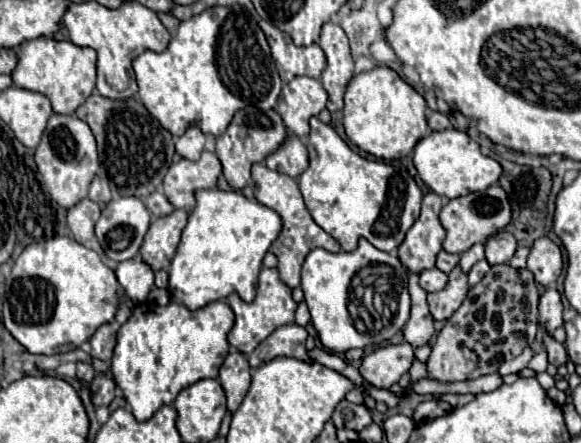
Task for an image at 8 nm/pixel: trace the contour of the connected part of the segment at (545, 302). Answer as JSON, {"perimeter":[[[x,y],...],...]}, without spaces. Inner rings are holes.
{"perimeter":[[[547,287],[539,299],[539,323],[553,333],[557,327],[563,325],[563,305],[559,291],[555,287]]]}

